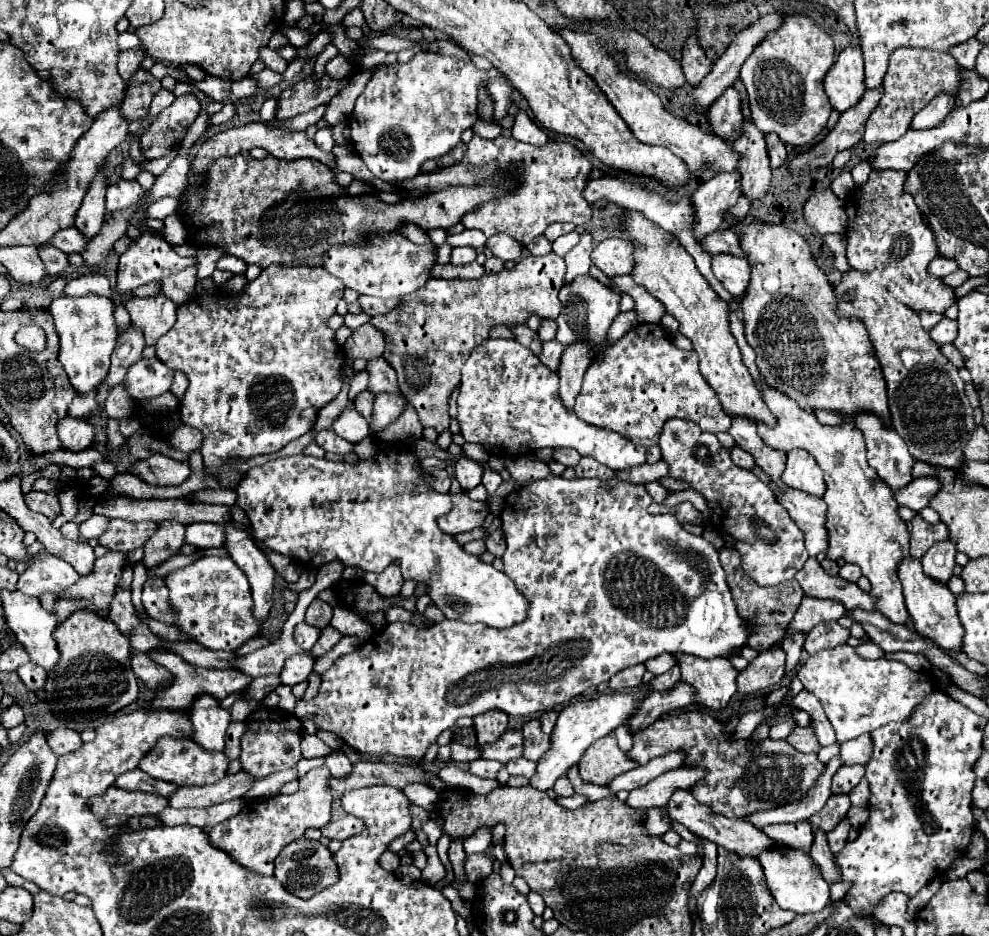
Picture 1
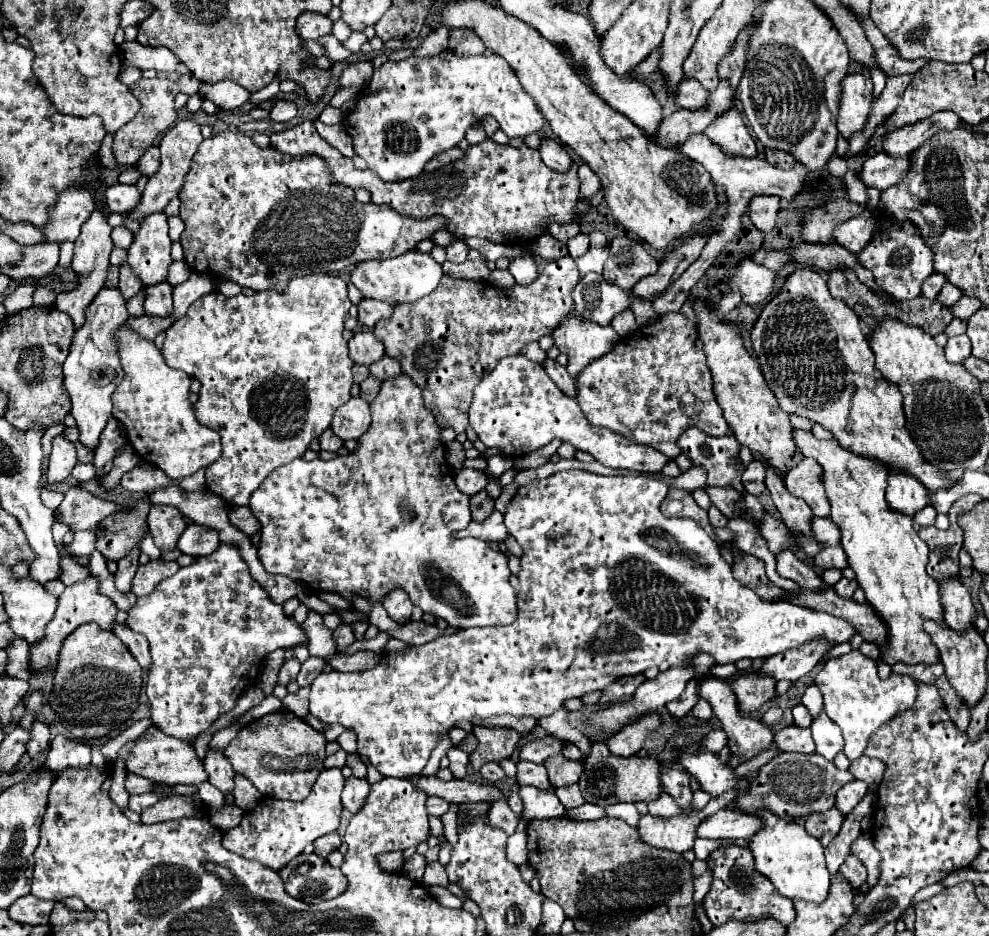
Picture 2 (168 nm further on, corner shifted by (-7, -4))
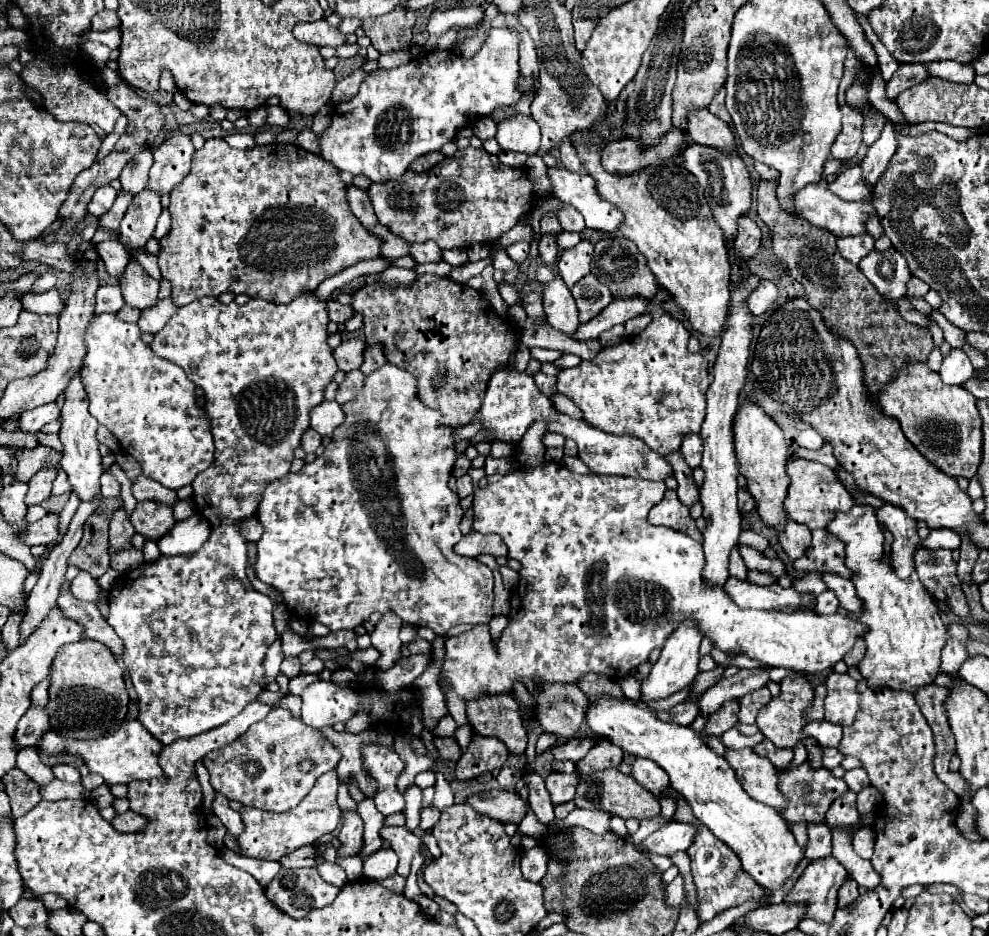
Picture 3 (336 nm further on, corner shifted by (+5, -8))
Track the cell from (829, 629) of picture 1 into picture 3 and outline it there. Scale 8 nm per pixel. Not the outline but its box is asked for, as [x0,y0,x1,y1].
[700,668,770,714]

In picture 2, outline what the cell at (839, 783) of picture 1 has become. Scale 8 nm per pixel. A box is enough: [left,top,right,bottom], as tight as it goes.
[836,780,866,816]

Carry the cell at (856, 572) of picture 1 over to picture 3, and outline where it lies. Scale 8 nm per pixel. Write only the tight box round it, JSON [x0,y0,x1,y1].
[814,590,838,614]

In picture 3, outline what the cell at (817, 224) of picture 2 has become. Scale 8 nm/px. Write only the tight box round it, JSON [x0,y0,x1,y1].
[758,180,934,396]

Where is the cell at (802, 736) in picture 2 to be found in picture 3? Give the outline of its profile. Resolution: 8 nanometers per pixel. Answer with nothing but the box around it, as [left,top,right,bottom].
[754,740,794,770]

